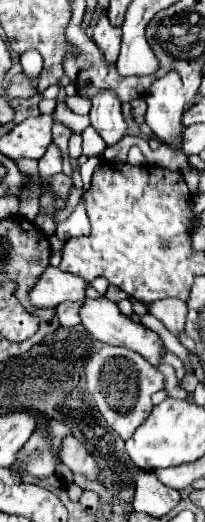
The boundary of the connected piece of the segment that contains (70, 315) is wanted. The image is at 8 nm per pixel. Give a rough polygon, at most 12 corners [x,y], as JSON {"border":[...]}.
{"border":[[64,301],[56,307],[62,327],[80,323],[80,301]]}

